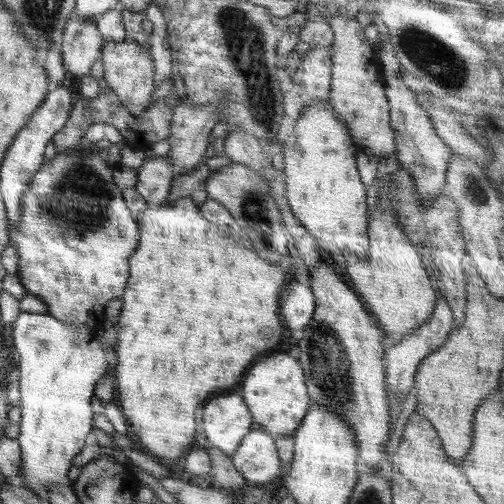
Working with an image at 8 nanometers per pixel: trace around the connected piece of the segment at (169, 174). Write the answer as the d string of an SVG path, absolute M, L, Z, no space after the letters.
M166 157L146 159L137 169L136 187L148 207L156 208L166 203L176 174Z

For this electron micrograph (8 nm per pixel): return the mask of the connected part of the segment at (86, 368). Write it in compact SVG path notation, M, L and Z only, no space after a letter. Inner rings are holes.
M21 312L18 316L17 319L13 322L13 330L12 330L12 340L14 340L14 348L16 348L16 352L18 352L18 356L20 356L20 402L19 406L20 408L22 408L21 411L21 415L22 415L22 420L20 421L20 423L18 424L19 426L19 436L17 439L17 442L21 448L21 475L23 476L22 478L22 484L20 484L20 486L24 486L27 489L30 489L33 493L35 493L35 491L33 491L31 488L34 488L34 486L36 486L36 488L44 488L47 490L48 487L51 487L52 485L68 485L71 486L72 485L72 481L70 481L67 477L67 472L68 470L70 470L70 467L72 466L72 459L82 450L82 448L84 447L84 445L86 444L86 436L88 436L88 434L90 434L90 432L95 432L95 428L93 426L93 420L96 417L96 414L94 414L92 412L92 407L90 406L90 402L92 402L92 396L94 396L94 386L96 386L96 384L98 384L101 379L106 376L106 368L108 368L108 361L106 361L106 352L104 352L104 348L102 348L102 344L100 343L100 338L103 334L104 330L104 326L100 327L96 332L94 332L92 330L92 328L86 326L86 327L78 327L77 329L75 329L74 327L69 327L68 325L61 323L58 319L55 319L52 315L50 315L48 312L46 313L30 313L30 312Z

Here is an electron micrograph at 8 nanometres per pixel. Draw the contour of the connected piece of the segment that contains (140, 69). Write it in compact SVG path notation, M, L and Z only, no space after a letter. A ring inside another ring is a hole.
M127 36L122 42L105 42L100 59L103 62L103 75L108 83L109 93L134 116L142 114L150 106L150 98L155 91L155 62L151 53L144 45Z

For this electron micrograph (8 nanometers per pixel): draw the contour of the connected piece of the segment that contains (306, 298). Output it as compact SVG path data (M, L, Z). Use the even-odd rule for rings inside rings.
M296 282L296 284L286 284L288 296L282 302L282 318L286 322L286 326L290 326L290 330L298 328L303 330L311 321L315 311L315 297L312 293L311 286Z

